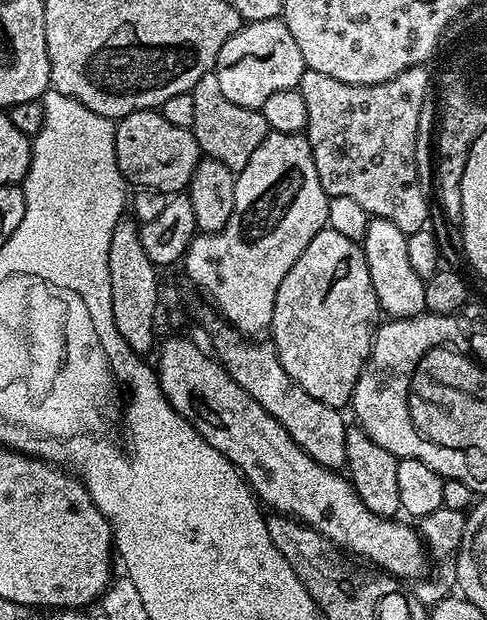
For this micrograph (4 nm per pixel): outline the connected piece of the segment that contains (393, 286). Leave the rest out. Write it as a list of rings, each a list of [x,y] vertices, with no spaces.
[[[376,217],[367,220],[366,235],[360,244],[368,263],[368,275],[372,275],[372,287],[376,291],[379,310],[390,319],[420,317],[427,312],[424,303],[426,282],[416,275],[408,257],[408,234],[400,231],[396,223]]]

